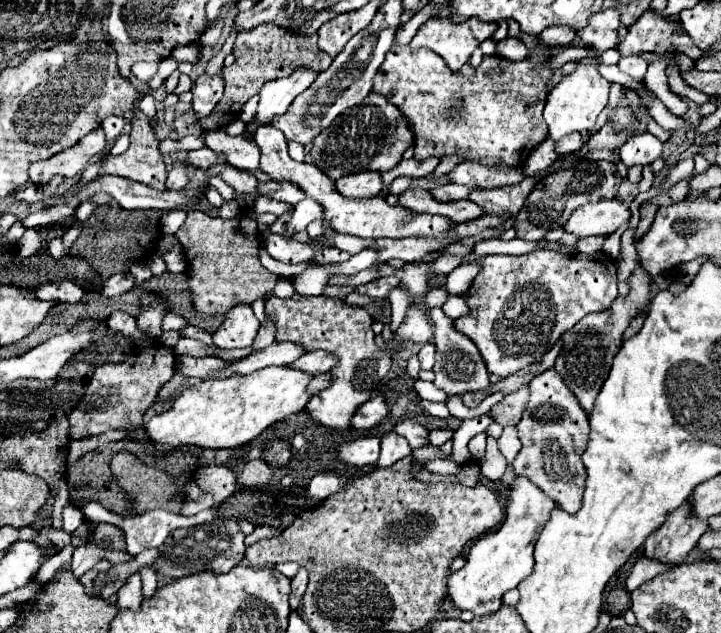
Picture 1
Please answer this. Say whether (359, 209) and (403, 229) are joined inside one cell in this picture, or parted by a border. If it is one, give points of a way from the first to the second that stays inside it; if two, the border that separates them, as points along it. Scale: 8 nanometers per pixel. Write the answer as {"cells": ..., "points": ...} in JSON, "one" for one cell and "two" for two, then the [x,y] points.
{"cells":"one","points":[[399,233]]}

